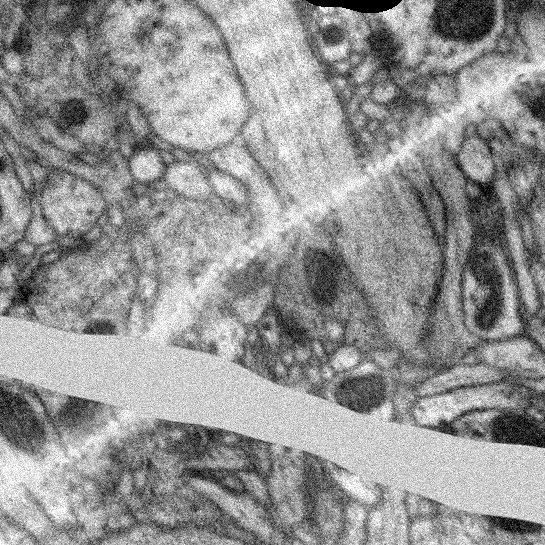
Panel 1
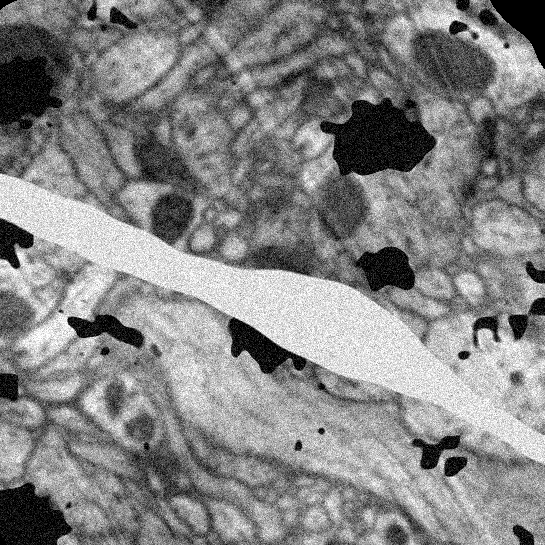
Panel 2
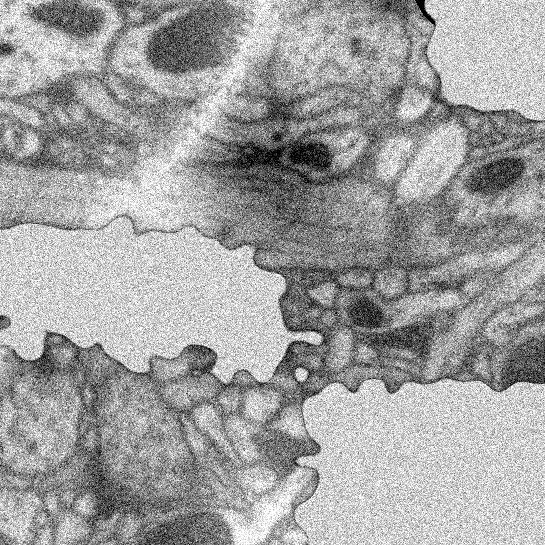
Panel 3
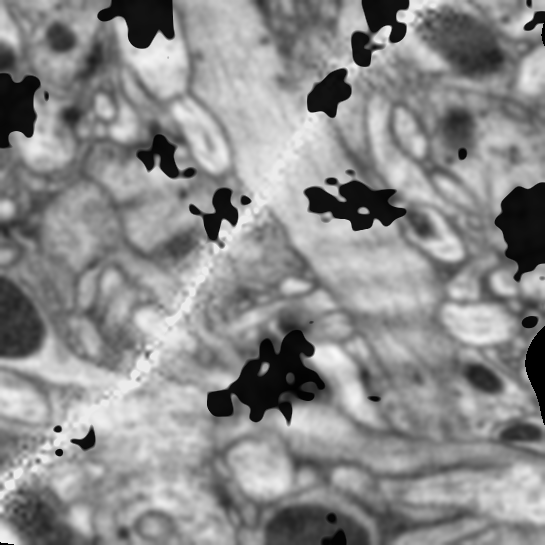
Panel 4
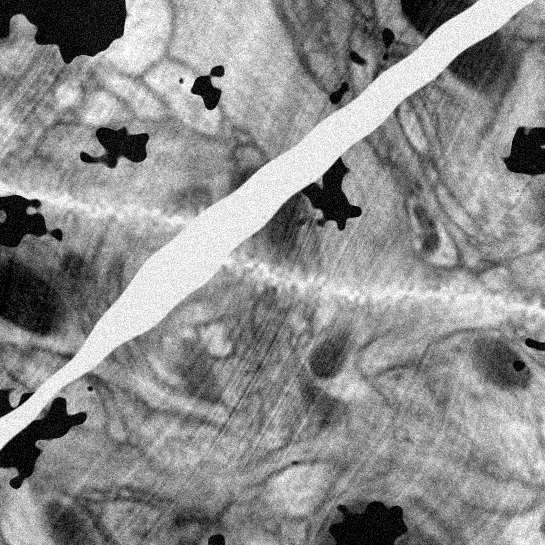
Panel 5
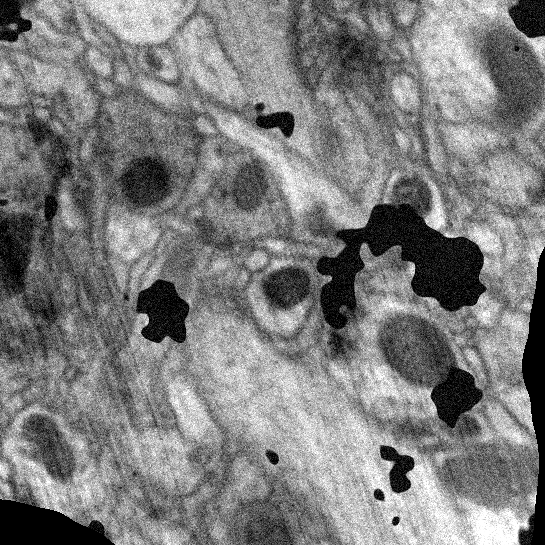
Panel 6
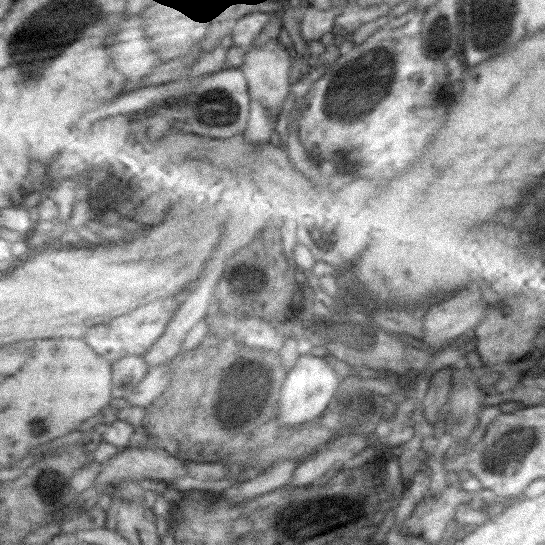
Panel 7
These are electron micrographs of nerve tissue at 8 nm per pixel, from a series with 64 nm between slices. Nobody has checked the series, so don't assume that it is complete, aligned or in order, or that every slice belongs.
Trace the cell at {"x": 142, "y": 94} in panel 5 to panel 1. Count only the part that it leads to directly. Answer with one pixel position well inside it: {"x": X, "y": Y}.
{"x": 224, "y": 186}

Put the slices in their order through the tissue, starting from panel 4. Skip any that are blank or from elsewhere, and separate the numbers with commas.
4, 3, 5, 2, 1, 7, 6

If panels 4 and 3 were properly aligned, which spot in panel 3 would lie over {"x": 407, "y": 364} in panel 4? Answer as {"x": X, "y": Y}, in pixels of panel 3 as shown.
{"x": 452, "y": 242}

